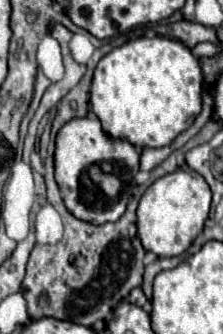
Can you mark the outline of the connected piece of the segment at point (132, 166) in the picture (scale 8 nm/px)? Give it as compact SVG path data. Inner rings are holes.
M95 114L85 118L73 118L63 124L55 140L55 180L65 200L65 208L79 220L91 222L95 226L115 222L123 216L127 202L131 198L133 178L139 172L139 152L137 148L121 138L111 138ZM99 164L101 172L111 178L111 192L105 192L91 176L91 166Z

